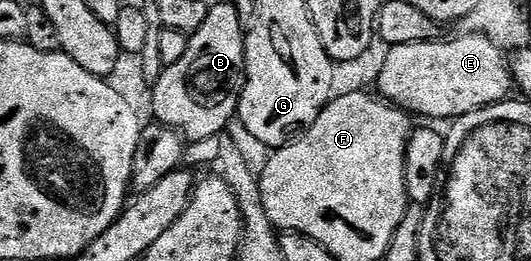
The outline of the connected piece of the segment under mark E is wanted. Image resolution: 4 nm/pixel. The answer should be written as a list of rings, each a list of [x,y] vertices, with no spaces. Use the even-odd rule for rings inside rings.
[[[466,33],[460,38],[451,38],[448,42],[428,40],[390,47],[383,58],[383,67],[379,70],[378,97],[386,98],[392,106],[398,106],[412,116],[420,114],[423,120],[435,120],[431,118],[454,120],[469,112],[493,106],[496,102],[508,101],[510,94],[507,93],[513,90],[513,83],[504,51],[499,50],[496,44],[491,44],[483,34]]]

